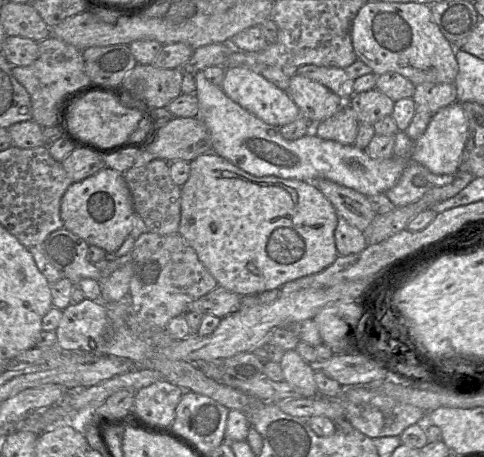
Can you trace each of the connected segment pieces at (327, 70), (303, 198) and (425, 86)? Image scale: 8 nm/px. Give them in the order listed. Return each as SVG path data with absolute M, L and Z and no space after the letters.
M308 64L300 66L295 71L290 72L295 72L298 75L319 82L344 101L349 101L354 94L354 80L347 75L343 68Z
M214 152L202 154L189 163L189 178L181 186L178 233L195 250L218 286L240 296L258 294L319 273L338 257L334 232L339 217L334 206L314 181L277 176L256 177Z
M422 83L415 87L412 99L416 106L425 106L434 114L457 102L456 86L454 83Z

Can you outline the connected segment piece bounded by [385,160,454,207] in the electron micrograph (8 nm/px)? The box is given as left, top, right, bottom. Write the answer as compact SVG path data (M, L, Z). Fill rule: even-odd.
M408 160L407 166L397 184L385 194L395 207L402 207L404 202L417 202L431 188L452 183L454 175L437 175L423 165Z

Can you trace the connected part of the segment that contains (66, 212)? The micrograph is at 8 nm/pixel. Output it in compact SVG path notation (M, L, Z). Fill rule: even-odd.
M108 167L76 183L64 193L60 203L63 227L107 253L116 252L131 233L134 224L134 207L123 175Z

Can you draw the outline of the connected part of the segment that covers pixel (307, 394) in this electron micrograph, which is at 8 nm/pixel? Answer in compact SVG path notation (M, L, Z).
M295 350L285 351L279 364L284 381L290 384L300 397L310 398L318 394L314 371Z

